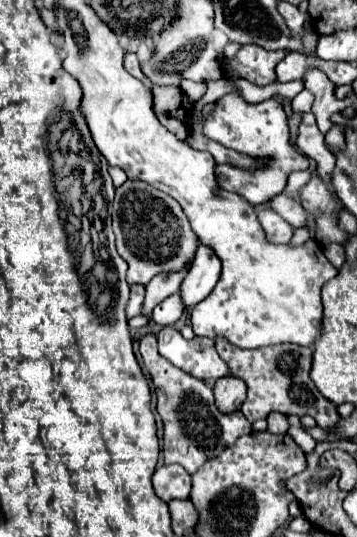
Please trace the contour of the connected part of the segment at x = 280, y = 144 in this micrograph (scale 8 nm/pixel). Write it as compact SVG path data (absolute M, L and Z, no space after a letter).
M234 89L232 93L228 93L216 101L214 109L210 111L210 115L204 121L202 133L208 139L218 141L220 145L224 145L228 149L234 149L248 157L266 161L264 165L258 165L256 169L236 169L234 165L218 165L216 179L222 189L242 195L252 205L264 205L286 189L286 181L292 171L308 169L306 157L298 155L288 141L290 133L288 133L286 119L288 117L286 117L284 105L278 99L266 99L262 103L248 103L240 95L240 91Z

